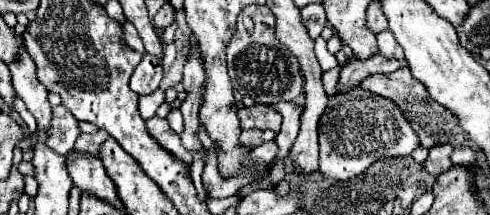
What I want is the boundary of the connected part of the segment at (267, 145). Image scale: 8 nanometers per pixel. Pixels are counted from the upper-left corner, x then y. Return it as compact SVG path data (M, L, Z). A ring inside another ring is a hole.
M264 142L262 146L258 146L258 148L254 148L252 152L250 152L250 158L252 160L262 160L262 162L272 162L274 158L278 156L278 144L276 142Z

